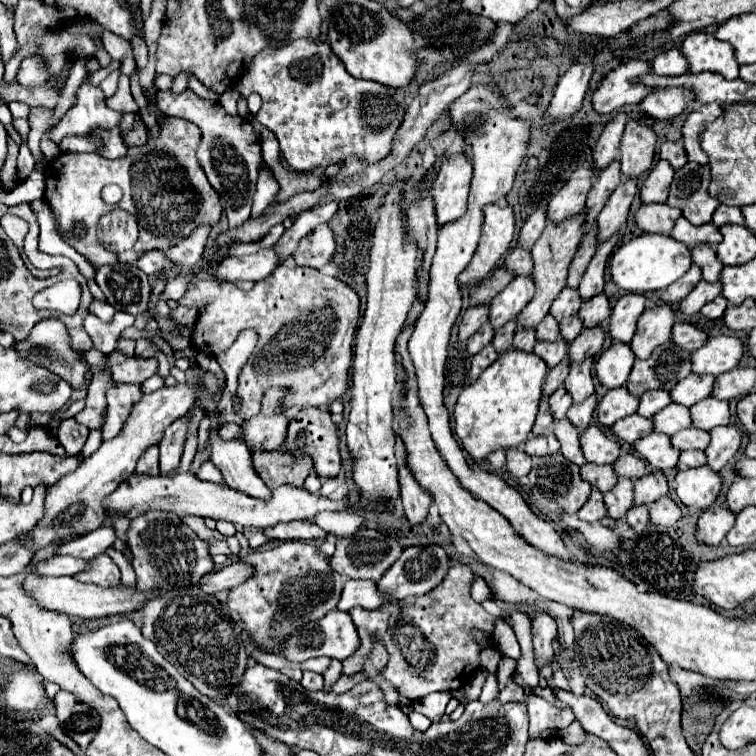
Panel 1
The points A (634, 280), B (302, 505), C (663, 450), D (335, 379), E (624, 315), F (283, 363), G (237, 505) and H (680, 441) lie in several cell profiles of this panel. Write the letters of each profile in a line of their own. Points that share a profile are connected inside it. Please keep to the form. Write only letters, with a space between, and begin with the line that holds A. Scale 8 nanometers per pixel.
A
B G
C
D F
E
H

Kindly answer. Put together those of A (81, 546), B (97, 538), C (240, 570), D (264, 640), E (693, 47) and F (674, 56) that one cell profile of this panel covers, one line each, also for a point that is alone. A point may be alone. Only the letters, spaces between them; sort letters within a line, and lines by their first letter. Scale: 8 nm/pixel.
A B
C
D
E
F

